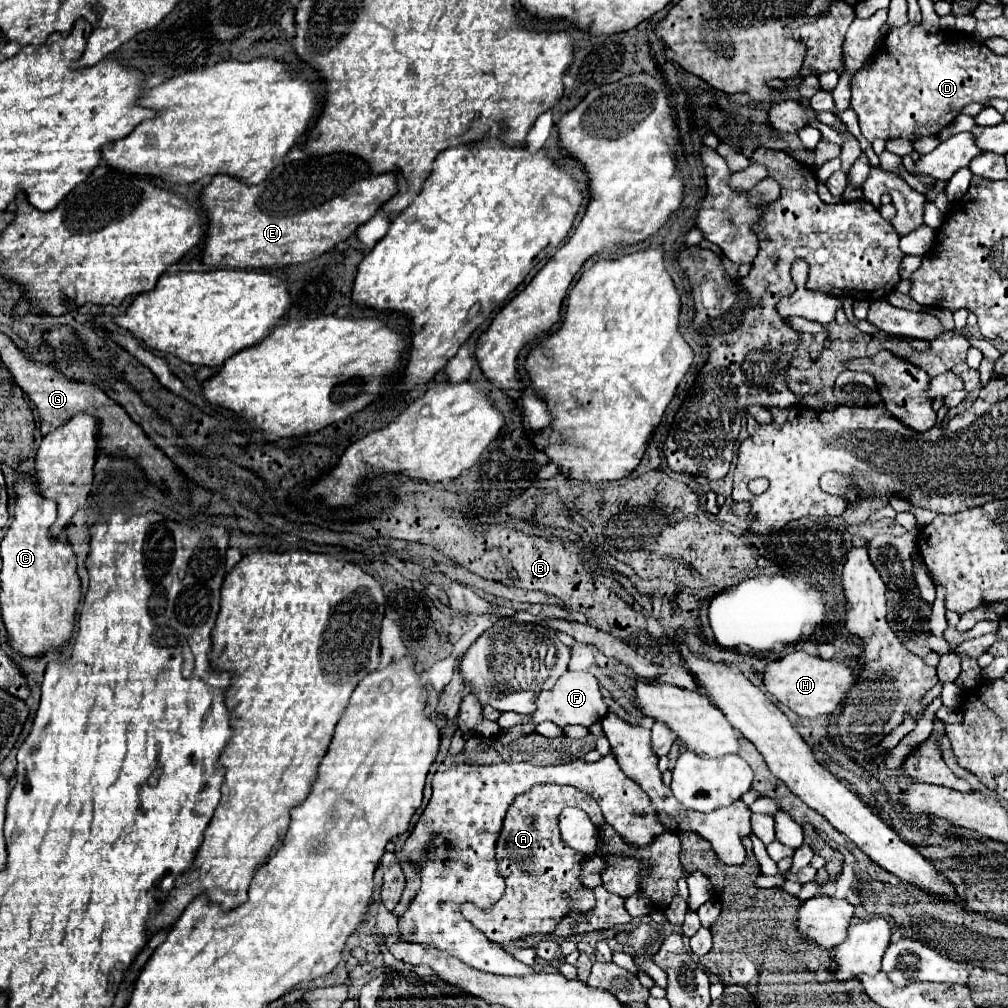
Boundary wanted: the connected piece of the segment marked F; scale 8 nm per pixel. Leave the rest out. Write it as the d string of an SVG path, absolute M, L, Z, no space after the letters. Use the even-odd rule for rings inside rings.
M565 672L553 690L549 692L541 692L537 696L537 710L531 714L533 724L551 720L557 726L565 728L567 724L581 724L581 726L591 726L595 722L599 722L605 714L607 714L607 704L605 698L601 694L599 688L599 680L591 674L591 672Z

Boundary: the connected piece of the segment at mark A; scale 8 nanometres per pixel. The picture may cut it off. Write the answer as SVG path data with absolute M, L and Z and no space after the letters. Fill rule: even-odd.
M537 784L523 796L517 796L515 804L511 804L503 820L495 854L507 888L491 910L480 910L469 903L463 905L463 916L483 930L489 940L497 940L499 944L513 944L529 934L549 934L553 932L557 920L567 912L587 912L591 910L591 904L595 904L591 890L579 884L583 856L567 848L559 836L557 818L565 806L577 806L585 810L595 826L603 826L603 816L597 802L573 786ZM563 892L571 896L571 902L561 898Z

